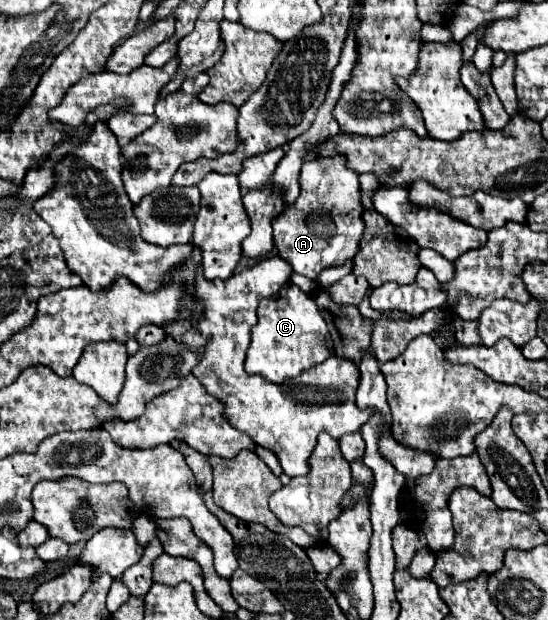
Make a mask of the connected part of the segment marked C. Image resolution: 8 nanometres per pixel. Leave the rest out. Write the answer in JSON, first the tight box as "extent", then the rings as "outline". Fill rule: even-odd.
{"extent":[245,281,335,383],"outline":[[[287,281],[273,297],[259,303],[257,317],[259,323],[251,329],[251,345],[245,359],[245,371],[249,375],[261,375],[271,383],[283,383],[285,377],[295,377],[307,367],[335,357],[331,335],[315,301],[291,281]]]}

